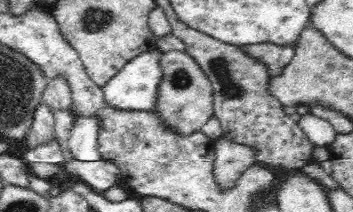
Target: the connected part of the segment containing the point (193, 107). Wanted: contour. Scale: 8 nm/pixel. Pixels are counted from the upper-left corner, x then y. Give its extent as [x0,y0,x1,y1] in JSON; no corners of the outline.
[154,52,214,138]

